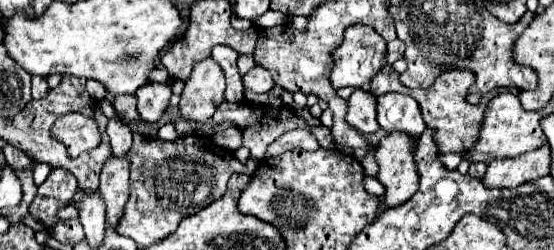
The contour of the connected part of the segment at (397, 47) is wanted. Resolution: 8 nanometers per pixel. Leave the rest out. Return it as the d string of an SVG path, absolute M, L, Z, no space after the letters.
M399 38L391 40L387 44L387 64L393 64L395 60L399 60L403 56L403 52L405 52L405 42Z

